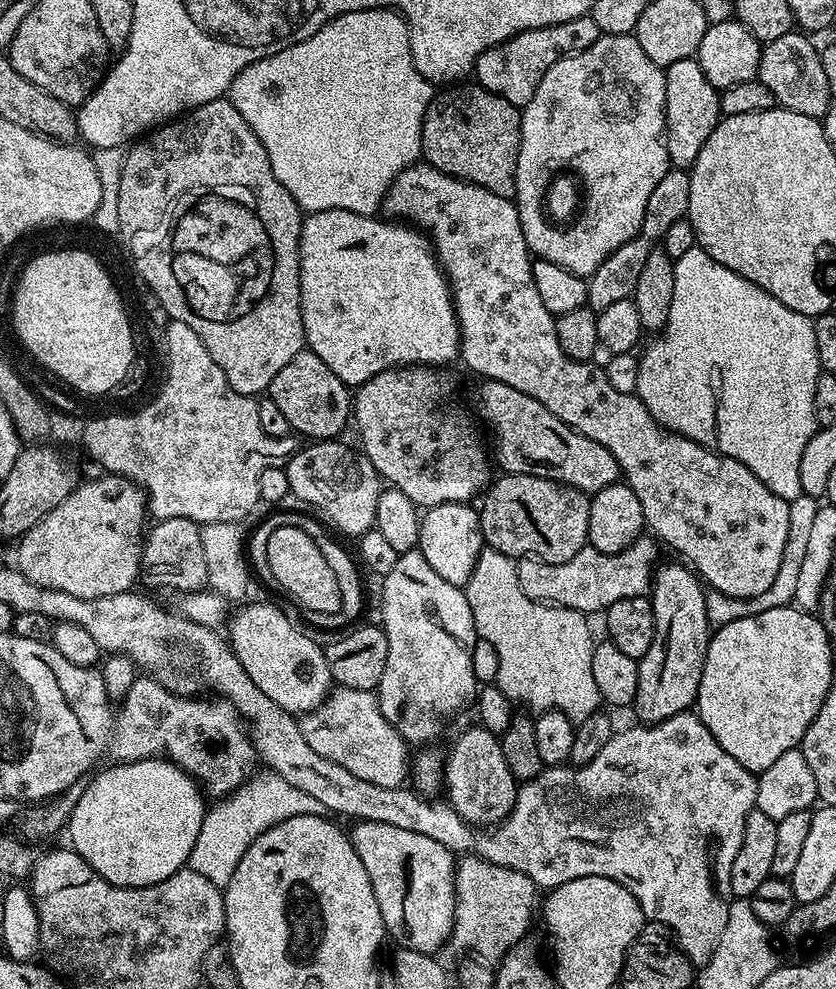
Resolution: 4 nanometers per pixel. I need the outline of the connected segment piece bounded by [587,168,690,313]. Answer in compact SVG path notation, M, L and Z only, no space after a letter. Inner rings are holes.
M670 168L662 176L658 185L654 186L646 202L646 211L643 214L643 225L635 239L623 243L618 250L594 270L592 276L587 277L588 281L588 303L587 307L598 313L606 310L613 302L629 299L637 285L638 277L642 274L643 264L646 262L656 245L664 238L666 232L676 222L687 217L690 200L690 180L685 169ZM656 243L656 244L655 244Z

